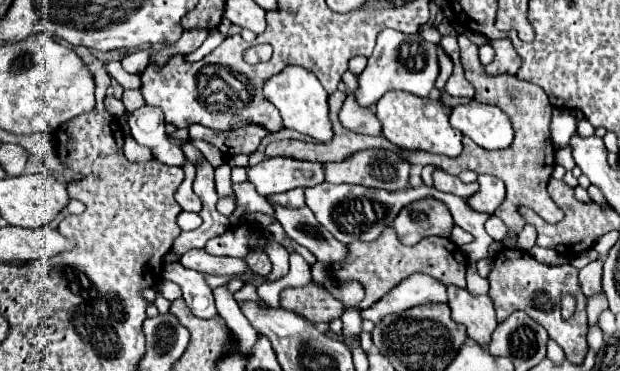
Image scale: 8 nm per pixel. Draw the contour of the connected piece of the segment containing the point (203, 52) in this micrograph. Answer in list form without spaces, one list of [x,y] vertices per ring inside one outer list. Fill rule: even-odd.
[[[216,29],[216,31],[214,31],[214,33],[210,33],[210,35],[208,35],[208,39],[200,45],[200,49],[196,49],[194,53],[190,53],[190,55],[186,57],[186,61],[190,61],[190,63],[192,63],[192,61],[198,61],[198,59],[204,59],[204,57],[206,57],[208,53],[212,53],[220,43],[222,43],[222,33]]]

